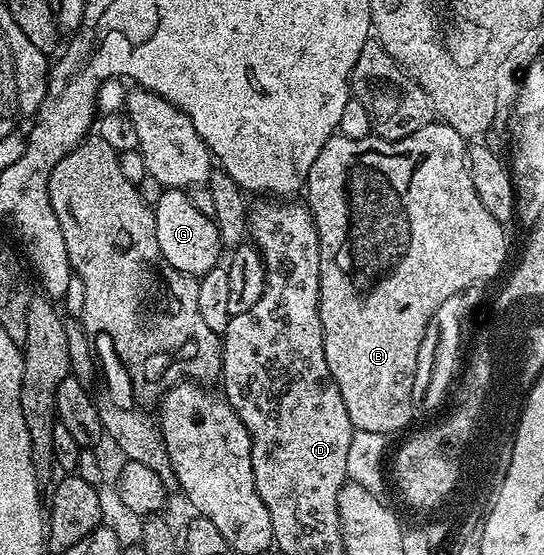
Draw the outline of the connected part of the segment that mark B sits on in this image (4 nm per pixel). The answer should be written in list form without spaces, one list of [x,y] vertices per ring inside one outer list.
[[[431,122],[416,134],[408,134],[408,138],[399,140],[382,140],[373,134],[364,138],[348,138],[335,134],[324,142],[316,162],[312,162],[312,170],[308,170],[308,178],[304,185],[304,203],[310,209],[316,234],[320,242],[320,302],[318,313],[322,323],[324,338],[324,358],[328,362],[330,376],[340,390],[340,398],[344,398],[344,407],[348,409],[348,418],[356,425],[357,430],[372,430],[383,434],[401,433],[402,412],[410,412],[410,398],[402,396],[402,352],[410,358],[410,348],[418,348],[418,328],[414,322],[418,318],[427,318],[428,310],[432,310],[436,301],[442,300],[442,295],[449,294],[452,286],[457,286],[462,292],[470,290],[473,284],[481,280],[490,280],[506,264],[506,232],[504,224],[488,214],[476,187],[473,186],[470,166],[467,163],[467,141],[452,126],[441,122]]]

